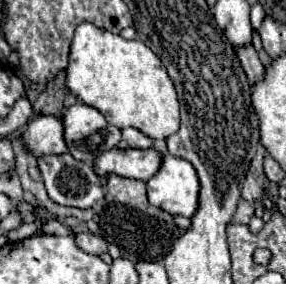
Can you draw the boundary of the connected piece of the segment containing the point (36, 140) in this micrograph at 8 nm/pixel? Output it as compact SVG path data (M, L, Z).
M39 115L23 133L23 149L33 157L61 155L67 151L63 141L63 125L59 117Z

